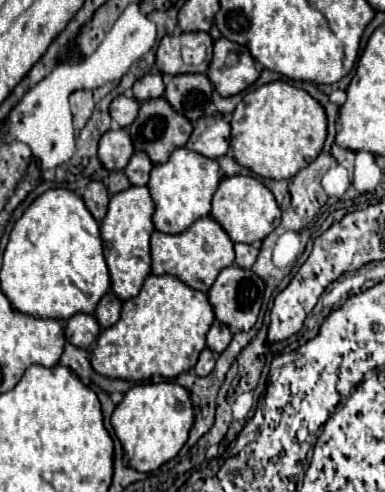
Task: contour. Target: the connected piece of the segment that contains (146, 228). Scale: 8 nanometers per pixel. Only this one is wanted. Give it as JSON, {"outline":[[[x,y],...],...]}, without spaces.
{"outline":[[[128,187],[122,193],[110,197],[108,213],[100,221],[100,237],[104,247],[104,259],[110,271],[112,291],[128,301],[140,293],[140,285],[150,275],[150,235],[154,233],[152,225],[154,203],[148,193],[148,187]]]}

